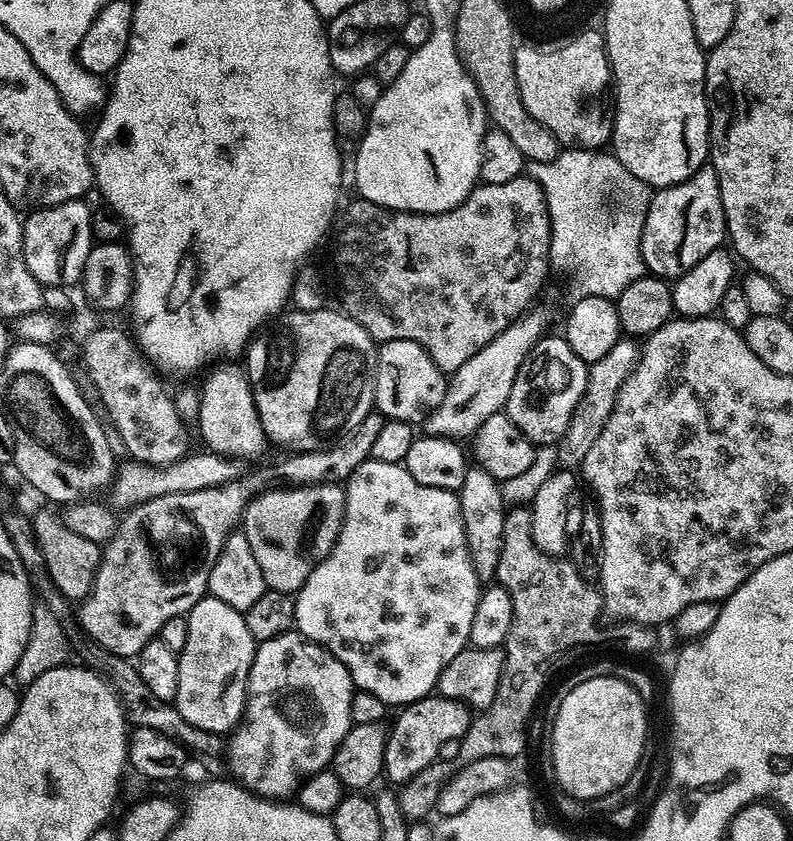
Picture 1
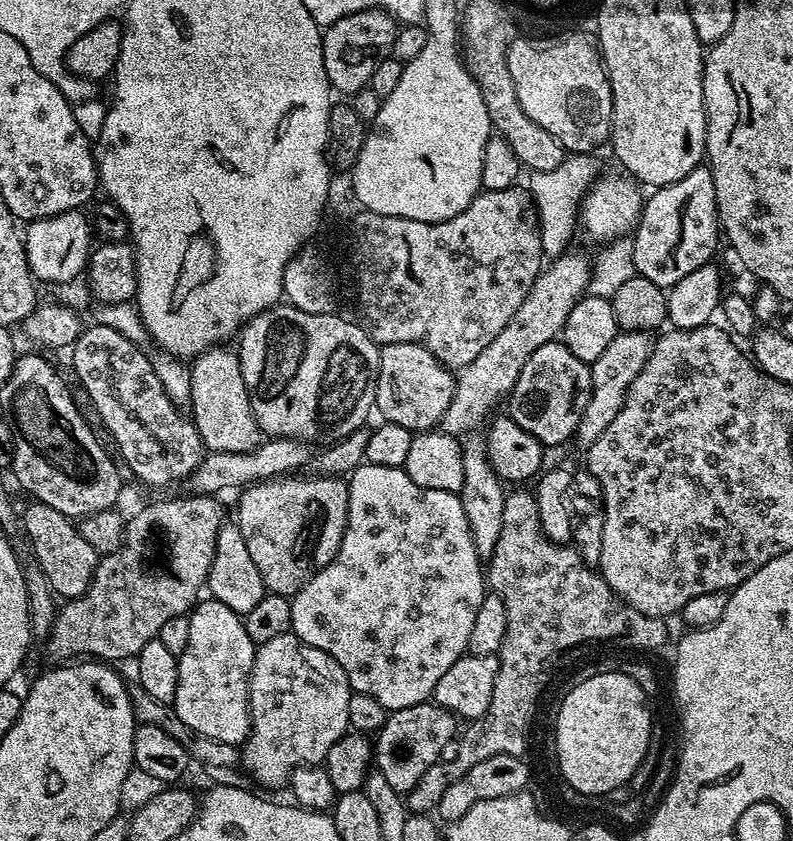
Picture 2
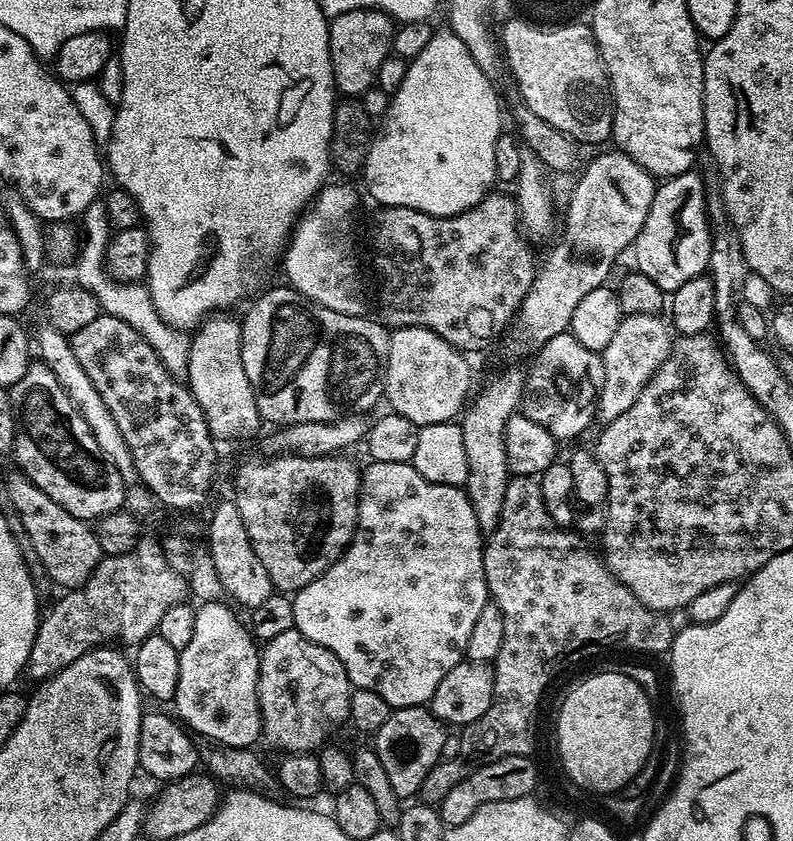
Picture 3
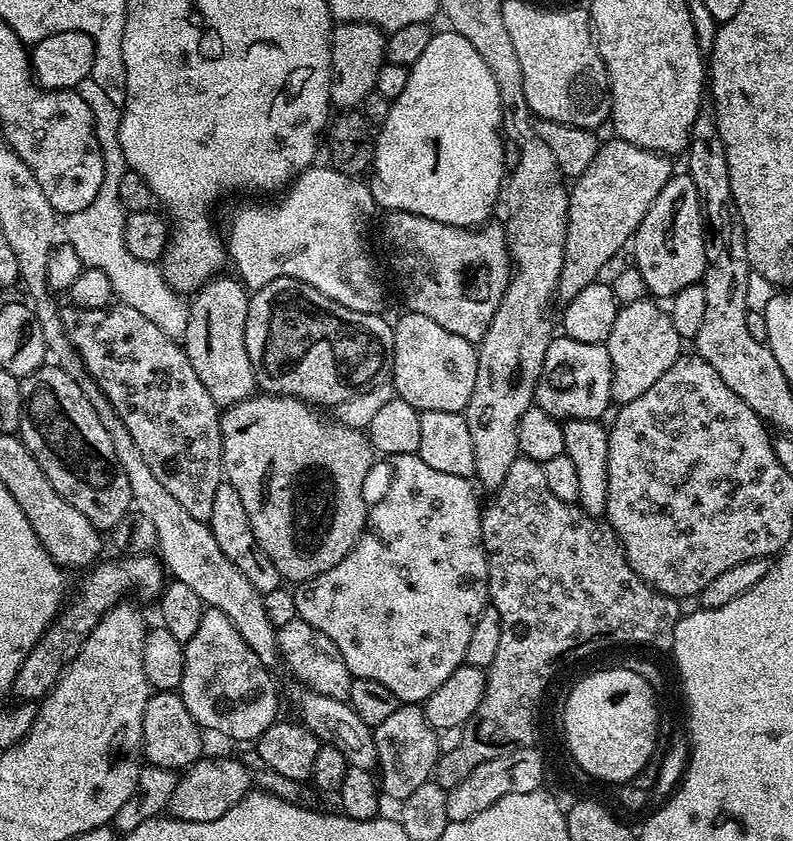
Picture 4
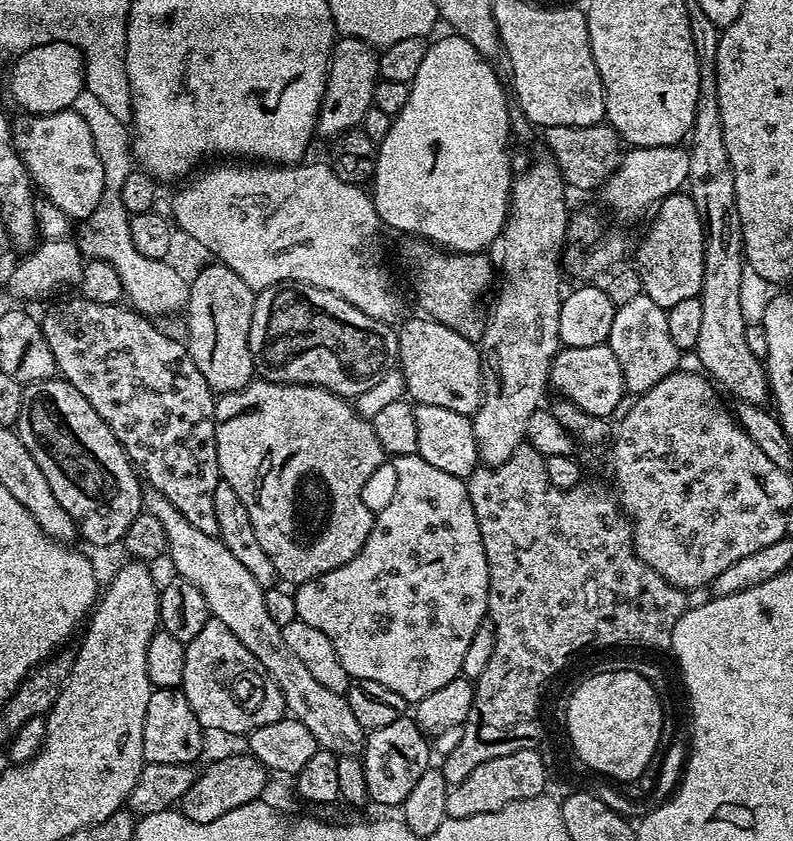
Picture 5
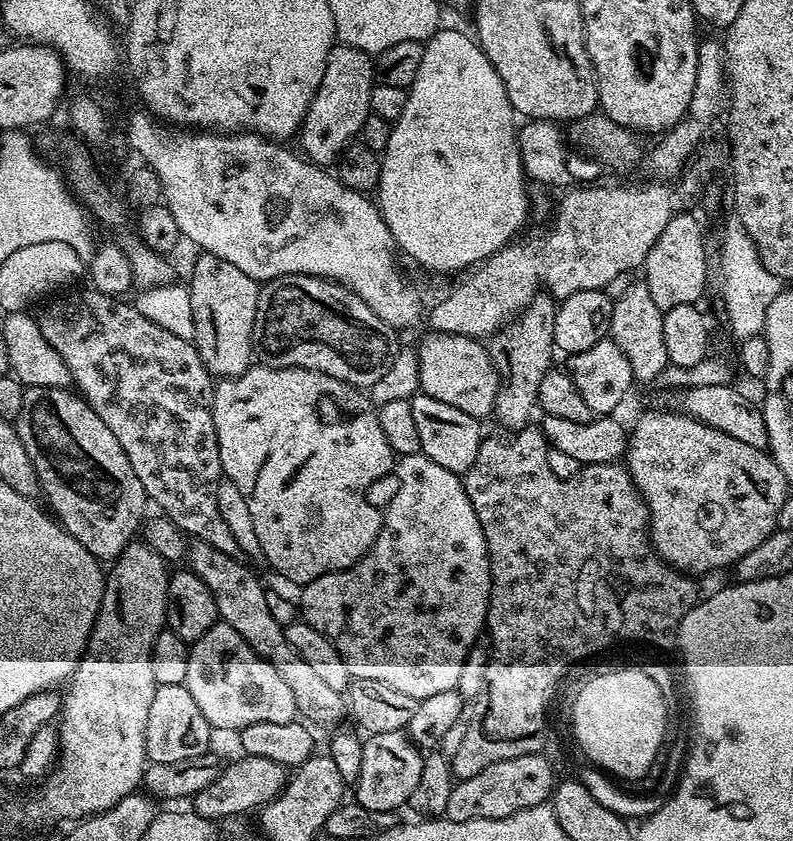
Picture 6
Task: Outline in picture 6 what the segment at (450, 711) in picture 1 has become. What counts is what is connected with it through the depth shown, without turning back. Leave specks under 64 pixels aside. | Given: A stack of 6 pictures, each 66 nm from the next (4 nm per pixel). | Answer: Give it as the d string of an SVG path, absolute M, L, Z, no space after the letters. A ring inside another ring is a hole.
M404 732L374 734L363 741L362 766L354 781L354 800L368 811L396 812L407 805L421 777L424 756Z

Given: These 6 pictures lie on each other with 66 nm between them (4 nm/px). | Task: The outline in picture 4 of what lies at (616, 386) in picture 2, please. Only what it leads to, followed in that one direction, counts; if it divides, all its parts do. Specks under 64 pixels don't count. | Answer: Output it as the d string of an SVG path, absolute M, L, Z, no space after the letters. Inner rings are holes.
M645 298L625 304L617 311L614 326L610 330L606 347L612 363L612 398L617 405L634 402L634 398L642 398L670 366L682 355L682 338L678 330L674 330L674 322L667 311L664 312L652 298Z

